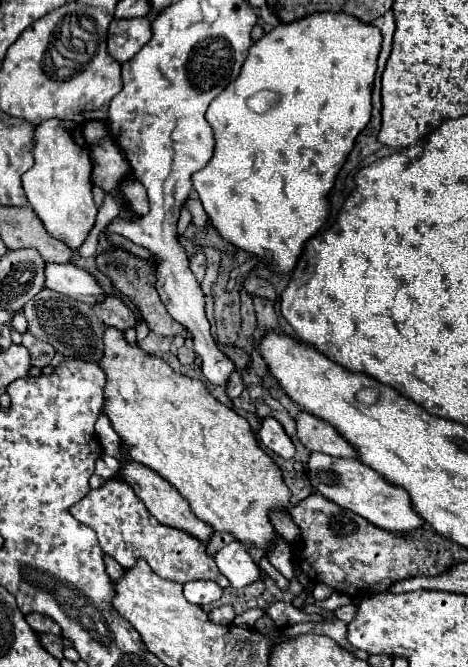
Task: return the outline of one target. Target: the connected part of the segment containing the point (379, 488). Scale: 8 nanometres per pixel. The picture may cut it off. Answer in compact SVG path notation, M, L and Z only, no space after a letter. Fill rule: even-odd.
M313 453L309 459L309 483L317 493L325 495L329 501L361 515L379 529L403 533L415 531L425 523L411 507L411 497L403 487L385 481L377 471L365 467L359 459L341 459L325 453Z

